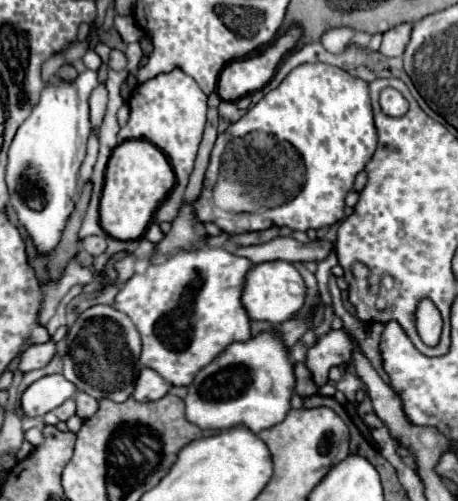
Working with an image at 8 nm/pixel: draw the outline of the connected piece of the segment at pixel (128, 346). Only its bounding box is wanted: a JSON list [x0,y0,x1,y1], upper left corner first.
[63,305,143,403]

